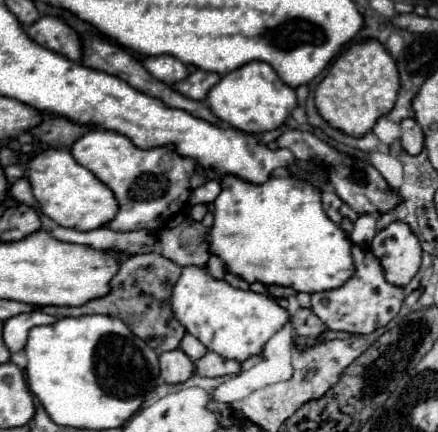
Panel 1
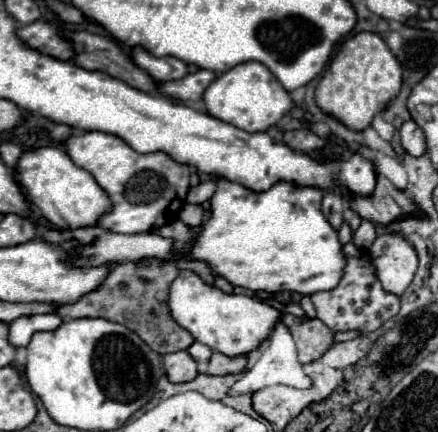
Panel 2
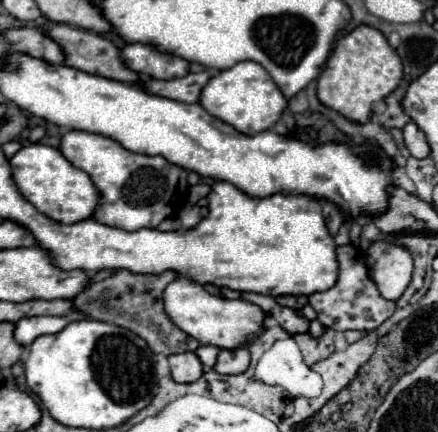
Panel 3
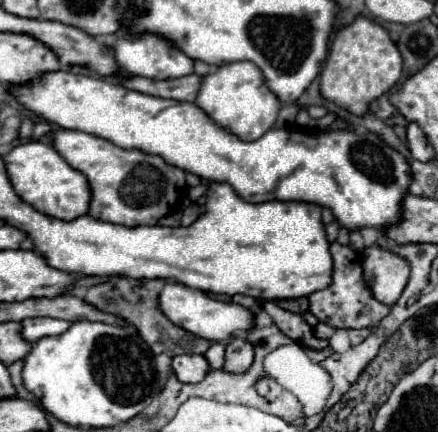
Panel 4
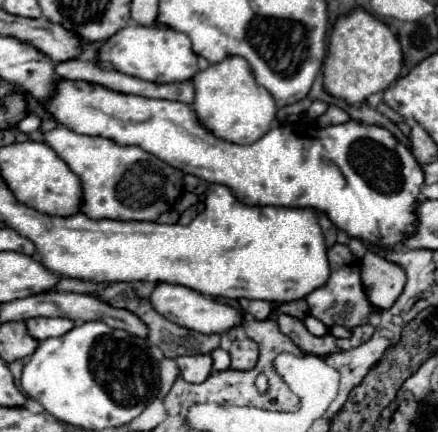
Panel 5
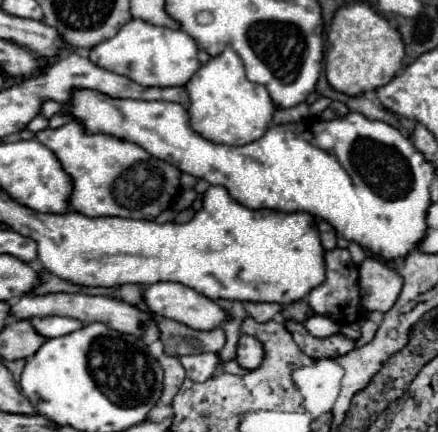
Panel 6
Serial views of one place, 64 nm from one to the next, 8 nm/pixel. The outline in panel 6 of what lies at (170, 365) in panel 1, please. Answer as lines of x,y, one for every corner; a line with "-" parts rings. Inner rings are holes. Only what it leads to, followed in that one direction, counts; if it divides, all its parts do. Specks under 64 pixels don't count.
192,354
192,356
182,356
180,364
186,370
186,378
194,382
206,382
208,378
214,376
218,368
218,356
216,354

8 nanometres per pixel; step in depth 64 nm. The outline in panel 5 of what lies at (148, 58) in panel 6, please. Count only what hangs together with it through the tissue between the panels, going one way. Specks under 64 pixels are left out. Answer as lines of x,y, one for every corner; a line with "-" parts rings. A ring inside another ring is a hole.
128,26
116,32
116,36
108,38
100,48
96,60
114,66
118,72
128,76
136,76
142,80
168,84
168,82
184,82
198,72
196,56
190,48
188,36
174,32
170,28
160,26

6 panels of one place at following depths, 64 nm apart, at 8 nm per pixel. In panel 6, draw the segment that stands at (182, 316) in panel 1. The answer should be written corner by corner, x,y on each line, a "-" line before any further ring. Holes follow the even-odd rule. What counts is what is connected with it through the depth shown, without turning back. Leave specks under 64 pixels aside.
156,282
148,286
144,290
144,302
154,314
188,324
196,330
218,328
222,322
230,320
230,314
214,300
208,300
206,296
178,282

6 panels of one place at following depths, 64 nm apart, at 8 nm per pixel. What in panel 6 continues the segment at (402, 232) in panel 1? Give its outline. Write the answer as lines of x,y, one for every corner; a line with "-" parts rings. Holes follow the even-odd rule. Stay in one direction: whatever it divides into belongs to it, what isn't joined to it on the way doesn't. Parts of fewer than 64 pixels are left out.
366,258
360,264
360,296
366,314
378,310
388,312
402,290
402,276
388,264

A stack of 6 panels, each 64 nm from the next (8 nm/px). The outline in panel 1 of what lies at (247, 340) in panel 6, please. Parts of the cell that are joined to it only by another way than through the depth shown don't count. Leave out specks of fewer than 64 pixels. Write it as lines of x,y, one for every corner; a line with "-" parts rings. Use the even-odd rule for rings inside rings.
206,352
200,360
194,362
194,368
196,368
196,374
198,374
198,376
216,378
216,376
238,374
238,372
240,372
240,362
222,358
222,356
214,354
214,352

